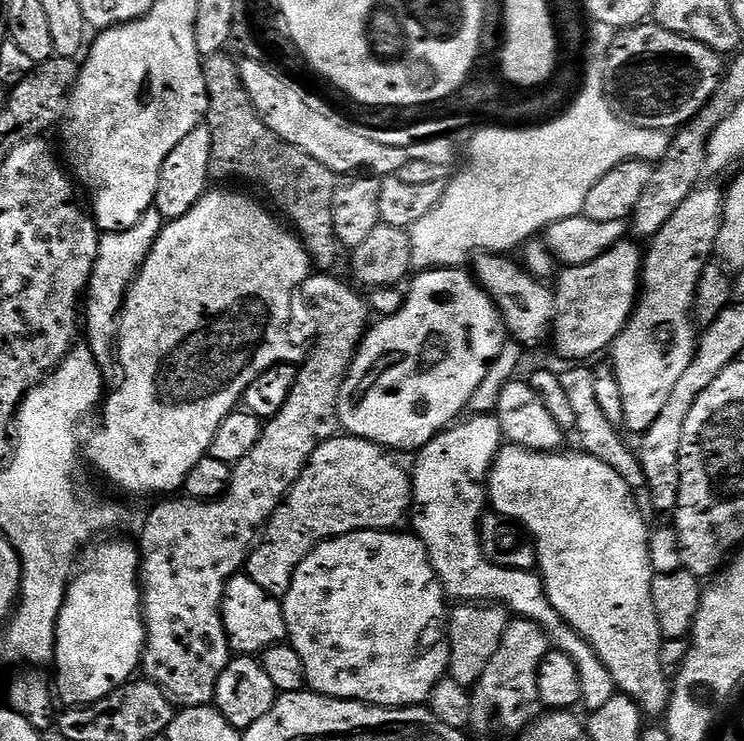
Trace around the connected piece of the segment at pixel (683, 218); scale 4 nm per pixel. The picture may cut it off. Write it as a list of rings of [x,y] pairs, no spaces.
[[[697,187],[674,210],[670,222],[651,241],[652,249],[647,249],[642,260],[642,291],[636,301],[636,308],[628,325],[618,334],[610,349],[611,367],[616,374],[618,390],[622,390],[622,406],[624,407],[623,427],[635,434],[643,434],[654,426],[658,414],[662,414],[662,406],[666,406],[666,398],[670,398],[670,390],[674,390],[678,378],[682,378],[686,366],[694,358],[698,347],[698,332],[694,327],[694,305],[696,287],[700,285],[700,276],[704,267],[713,259],[717,251],[716,240],[720,236],[720,222],[724,219],[726,196],[716,188]]]

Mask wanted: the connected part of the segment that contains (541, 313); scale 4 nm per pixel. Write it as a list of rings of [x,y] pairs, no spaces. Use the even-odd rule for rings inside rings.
[[[480,254],[475,257],[476,272],[474,279],[481,290],[495,304],[504,322],[505,333],[516,341],[522,349],[536,348],[539,344],[549,343],[556,322],[556,297],[547,283],[526,271],[504,254]]]

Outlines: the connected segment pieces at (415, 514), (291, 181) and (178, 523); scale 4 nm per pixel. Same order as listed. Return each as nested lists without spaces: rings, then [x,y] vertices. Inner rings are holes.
[[[469,415],[469,420],[461,419],[451,426],[439,432],[425,448],[415,453],[416,472],[411,473],[412,478],[412,506],[410,509],[411,531],[424,543],[428,551],[428,557],[432,563],[432,569],[440,579],[444,587],[444,595],[452,602],[491,602],[508,609],[509,613],[525,620],[533,620],[548,636],[551,647],[555,651],[566,654],[574,666],[578,666],[578,678],[582,682],[582,694],[580,704],[589,713],[594,710],[602,710],[610,698],[618,695],[618,689],[610,670],[598,658],[596,651],[572,629],[554,610],[554,606],[548,601],[548,595],[544,589],[544,581],[535,571],[515,572],[509,568],[499,568],[484,557],[484,551],[480,548],[480,518],[486,511],[488,499],[488,476],[492,472],[492,464],[496,461],[496,455],[502,447],[500,435],[500,423],[495,415]]]
[[[228,54],[209,56],[203,61],[203,65],[208,91],[206,123],[212,139],[209,177],[213,181],[237,180],[240,184],[257,188],[261,192],[259,195],[281,217],[285,216],[283,219],[304,241],[309,261],[315,267],[316,264],[320,267],[317,269],[332,270],[336,259],[342,255],[340,240],[334,234],[332,217],[337,173],[331,172],[329,168],[322,166],[322,162],[310,158],[302,150],[279,140],[260,121],[260,116],[242,86],[240,65],[235,59],[232,61]]]
[[[312,274],[304,282],[302,289],[302,300],[312,307],[312,312],[316,315],[316,324],[320,327],[320,337],[316,340],[316,345],[312,348],[312,353],[308,356],[308,361],[303,365],[299,365],[296,381],[294,382],[294,390],[290,390],[290,398],[286,398],[286,402],[282,406],[282,410],[278,410],[278,414],[273,416],[271,420],[264,424],[264,432],[258,438],[258,446],[254,446],[254,450],[250,450],[250,454],[246,458],[242,458],[234,465],[232,469],[232,481],[228,487],[228,492],[219,500],[194,500],[191,498],[179,498],[180,500],[172,500],[176,498],[164,498],[156,504],[148,512],[148,517],[144,520],[144,529],[140,532],[140,540],[138,539],[138,547],[141,554],[140,561],[140,586],[142,589],[142,609],[144,612],[144,655],[142,657],[142,672],[147,679],[153,684],[158,685],[177,705],[185,708],[197,708],[203,704],[211,705],[216,699],[216,687],[218,686],[218,678],[222,674],[222,670],[226,670],[230,659],[230,649],[228,647],[228,639],[226,638],[226,630],[224,623],[220,617],[220,607],[224,601],[224,591],[228,585],[228,579],[237,575],[247,565],[248,556],[252,553],[252,549],[256,547],[261,539],[262,533],[267,529],[268,520],[278,510],[278,506],[284,503],[288,496],[288,491],[298,482],[298,478],[302,474],[302,470],[308,465],[308,459],[314,454],[314,450],[318,450],[318,446],[322,446],[322,442],[326,442],[330,437],[337,435],[338,432],[338,398],[340,391],[344,385],[344,380],[348,377],[348,368],[352,365],[352,360],[356,356],[356,351],[360,348],[360,342],[364,339],[364,333],[370,327],[370,309],[363,295],[359,296],[355,292],[357,289],[351,283],[343,284],[340,280],[335,280],[332,274]]]

